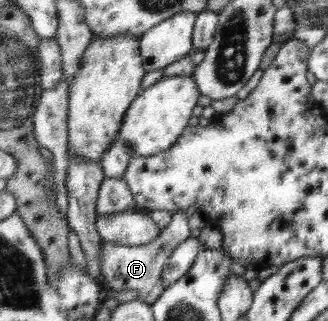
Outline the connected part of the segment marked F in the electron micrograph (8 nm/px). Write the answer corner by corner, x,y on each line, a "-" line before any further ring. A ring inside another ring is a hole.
180,211
174,214
172,223
163,228
160,238
156,242
145,245
114,244
105,241
103,250
103,278
108,294
124,290
139,291
139,299
147,301
152,305
156,304
162,295
167,291
165,282
162,280
168,261
172,258
174,251
190,238
190,226
188,211

